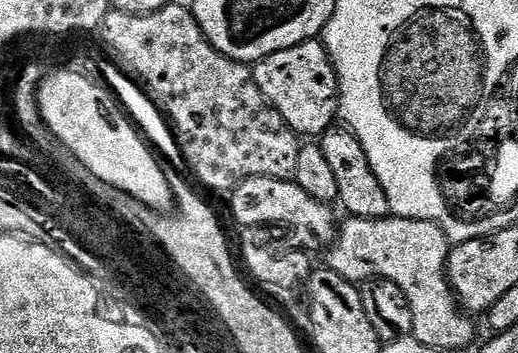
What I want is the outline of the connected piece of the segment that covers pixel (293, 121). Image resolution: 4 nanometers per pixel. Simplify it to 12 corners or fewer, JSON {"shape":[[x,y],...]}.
{"shape":[[325,41],[253,63],[260,92],[303,139],[339,117]]}

